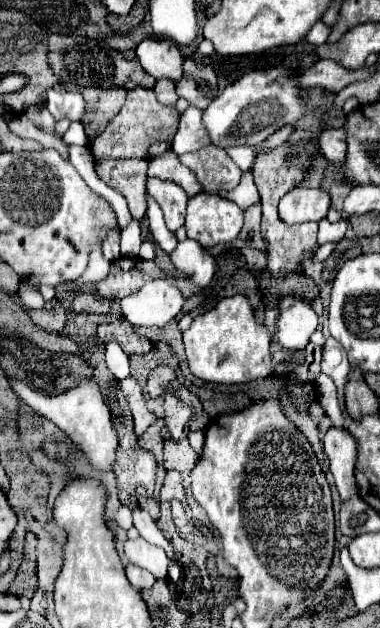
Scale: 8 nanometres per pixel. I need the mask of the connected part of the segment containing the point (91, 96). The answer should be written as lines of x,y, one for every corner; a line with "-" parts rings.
66,83
66,89
72,91
80,91
86,99
86,115
84,115
84,127
90,139
94,139
104,127
106,123
120,111
120,107
124,105
126,99
126,89
124,87
114,87
114,89
102,89
102,87
78,87
78,85
70,85

